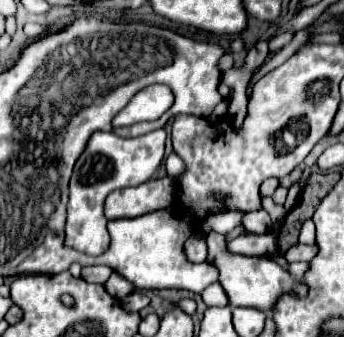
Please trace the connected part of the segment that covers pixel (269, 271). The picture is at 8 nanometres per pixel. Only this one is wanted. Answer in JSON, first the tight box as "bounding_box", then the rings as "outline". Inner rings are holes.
{"bounding_box":[206,231,306,311],"outline":[[[208,231],[206,233],[206,245],[208,245],[208,263],[214,265],[220,273],[220,285],[226,291],[232,307],[256,307],[262,311],[270,311],[274,307],[276,299],[282,293],[296,291],[298,295],[306,295],[306,287],[302,287],[286,269],[282,269],[276,261],[270,259],[258,259],[258,257],[246,257],[236,255],[228,249],[226,239],[222,233]]]}

